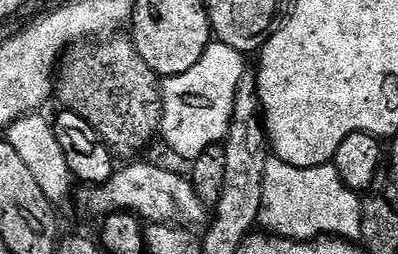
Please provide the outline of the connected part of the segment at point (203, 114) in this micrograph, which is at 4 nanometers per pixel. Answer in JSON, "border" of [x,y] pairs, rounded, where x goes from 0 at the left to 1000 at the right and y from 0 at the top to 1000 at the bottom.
{"border":[[[548,165],[523,169],[505,244],[465,291],[417,303],[407,319],[410,461],[399,484],[405,551],[422,567],[455,626],[485,638],[525,575],[560,567],[585,465],[595,339],[616,280],[613,209]]]}

